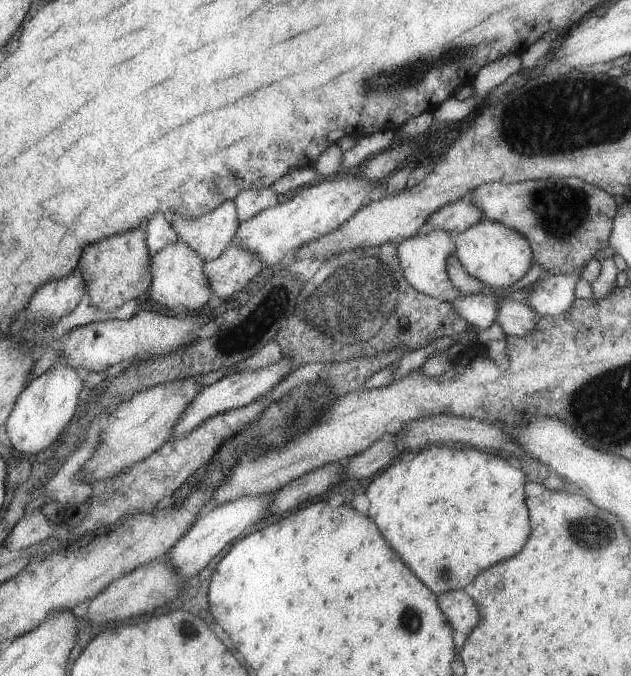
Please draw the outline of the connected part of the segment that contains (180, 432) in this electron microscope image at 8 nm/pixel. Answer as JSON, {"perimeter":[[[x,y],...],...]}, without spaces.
{"perimeter":[[[294,356],[282,358],[271,364],[269,367],[251,370],[240,369],[231,375],[224,375],[212,385],[205,386],[198,391],[198,394],[187,404],[183,410],[183,414],[179,416],[176,421],[175,427],[172,429],[170,439],[183,439],[190,434],[197,426],[200,426],[205,420],[216,416],[217,414],[234,410],[243,406],[248,406],[252,401],[258,400],[263,397],[268,391],[271,391],[284,377],[283,370],[285,368],[295,367],[293,363]]]}

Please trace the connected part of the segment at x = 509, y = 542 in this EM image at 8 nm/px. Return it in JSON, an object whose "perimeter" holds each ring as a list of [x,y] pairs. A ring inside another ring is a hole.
{"perimeter":[[[430,445],[421,448],[408,456],[401,456],[390,466],[381,471],[380,476],[376,476],[369,484],[367,497],[370,499],[370,508],[368,508],[368,516],[376,522],[378,530],[382,532],[382,536],[390,542],[390,546],[400,554],[400,558],[404,560],[404,564],[416,572],[416,576],[424,583],[435,595],[448,591],[462,590],[466,587],[486,568],[498,564],[500,561],[512,558],[516,552],[520,552],[530,536],[531,522],[529,519],[529,510],[524,493],[524,485],[526,484],[526,476],[520,468],[514,466],[514,460],[504,459],[499,454],[491,454],[488,451],[461,445]]]}

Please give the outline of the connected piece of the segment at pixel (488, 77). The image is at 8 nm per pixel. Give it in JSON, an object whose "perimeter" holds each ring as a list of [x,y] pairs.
{"perimeter":[[[508,53],[502,58],[483,66],[472,82],[475,94],[480,101],[484,100],[494,86],[502,84],[509,76],[520,72],[522,68],[521,55],[519,53]]]}

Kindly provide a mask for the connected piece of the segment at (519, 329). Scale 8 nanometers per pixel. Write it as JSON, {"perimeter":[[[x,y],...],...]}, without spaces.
{"perimeter":[[[498,299],[495,322],[498,322],[504,338],[520,337],[535,331],[541,316],[528,305],[514,299]]]}

